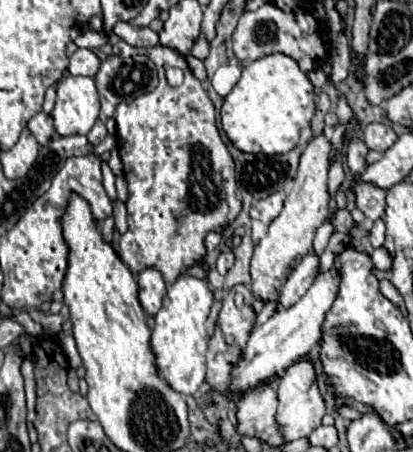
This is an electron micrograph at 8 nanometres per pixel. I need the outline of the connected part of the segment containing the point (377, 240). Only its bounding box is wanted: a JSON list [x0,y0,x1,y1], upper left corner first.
[370,220,386,248]

